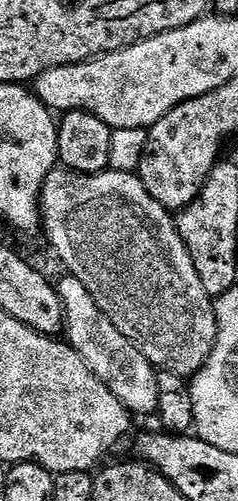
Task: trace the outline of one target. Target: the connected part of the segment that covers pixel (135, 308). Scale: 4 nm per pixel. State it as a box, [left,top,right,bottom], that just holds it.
[41,169,217,377]

